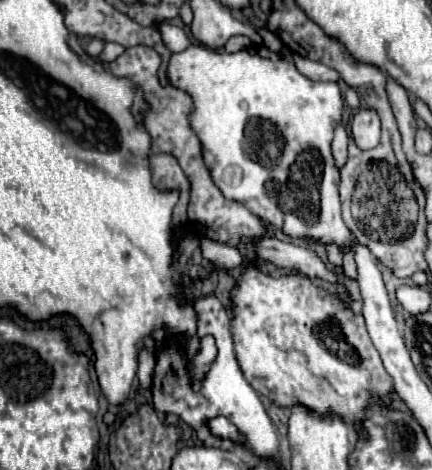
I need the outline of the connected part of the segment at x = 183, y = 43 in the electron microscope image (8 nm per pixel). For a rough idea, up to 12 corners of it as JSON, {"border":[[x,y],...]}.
{"border":[[162,22],[158,30],[170,52],[182,52],[190,38],[178,26]]}

